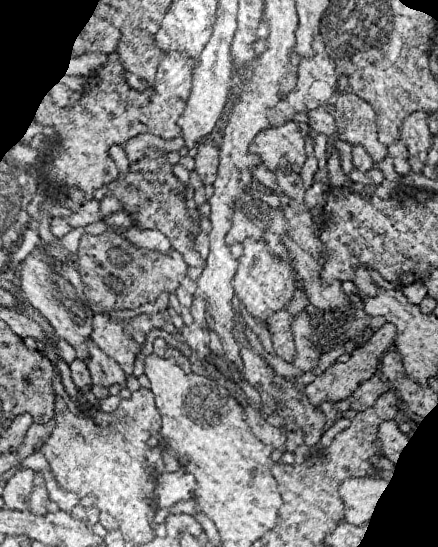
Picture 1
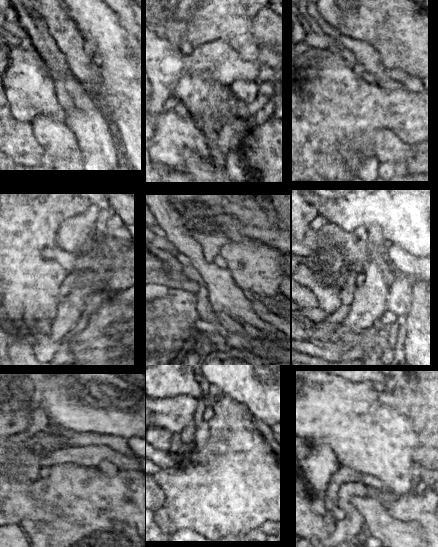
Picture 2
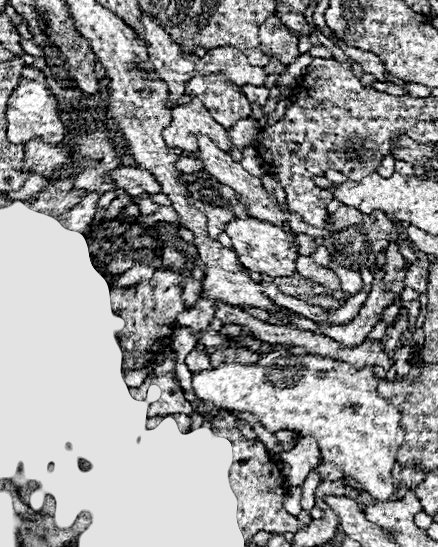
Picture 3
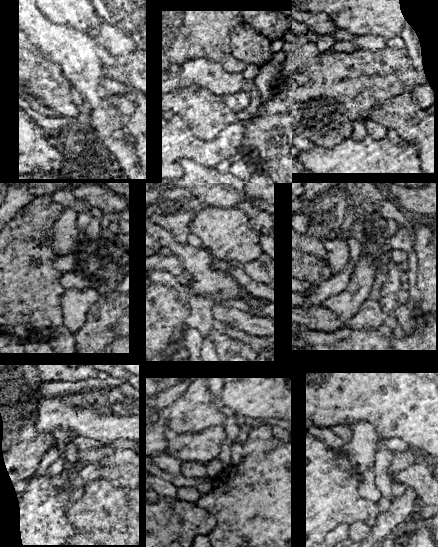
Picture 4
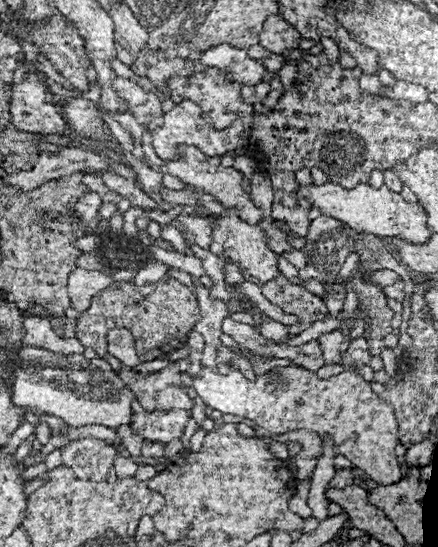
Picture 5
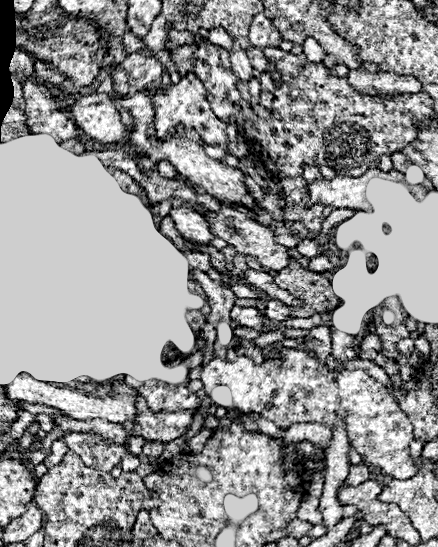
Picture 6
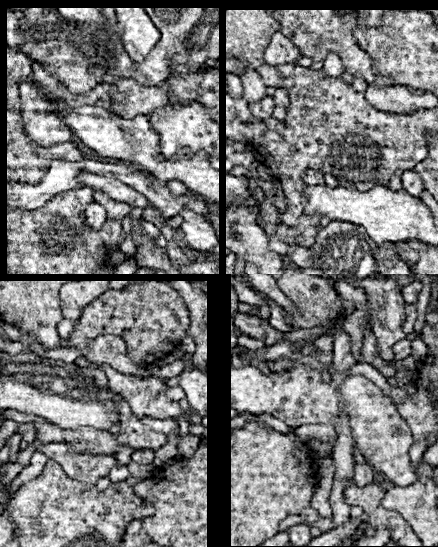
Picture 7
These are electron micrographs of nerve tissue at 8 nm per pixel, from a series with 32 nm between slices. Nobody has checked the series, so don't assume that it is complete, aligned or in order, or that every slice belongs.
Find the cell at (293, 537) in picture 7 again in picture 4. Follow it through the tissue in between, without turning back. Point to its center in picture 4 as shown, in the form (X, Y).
(359, 530)

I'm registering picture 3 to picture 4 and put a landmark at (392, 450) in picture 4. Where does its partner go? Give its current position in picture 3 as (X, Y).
(326, 472)

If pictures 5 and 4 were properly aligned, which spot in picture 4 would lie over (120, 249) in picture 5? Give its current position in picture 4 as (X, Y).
(102, 259)

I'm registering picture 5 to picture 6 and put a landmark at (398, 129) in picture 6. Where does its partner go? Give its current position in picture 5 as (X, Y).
(397, 144)

